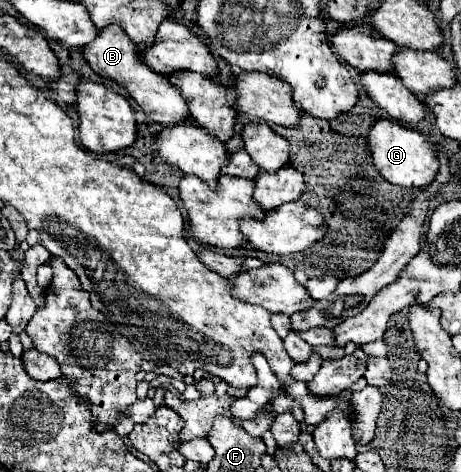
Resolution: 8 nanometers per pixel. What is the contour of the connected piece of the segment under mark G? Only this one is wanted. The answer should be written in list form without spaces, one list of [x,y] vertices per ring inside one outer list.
[[[377,119],[369,127],[367,135],[367,145],[371,149],[371,157],[375,161],[375,167],[379,173],[389,181],[399,187],[427,187],[437,171],[439,171],[439,161],[433,143],[429,143],[421,133],[407,129],[399,123],[393,123],[391,119]]]

